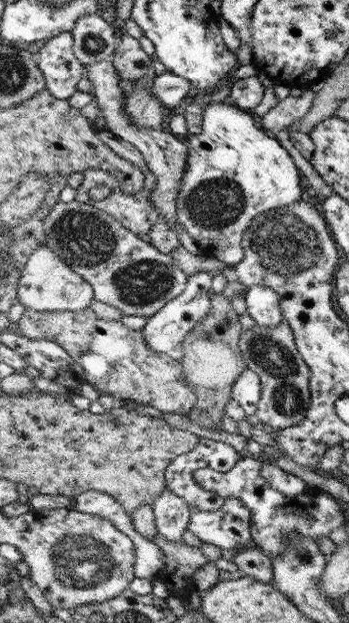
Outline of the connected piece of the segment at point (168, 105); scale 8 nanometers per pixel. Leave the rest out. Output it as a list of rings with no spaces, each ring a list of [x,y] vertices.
[[[169,71],[152,75],[152,92],[163,101],[163,109],[173,112],[183,101],[194,93],[190,81]]]

